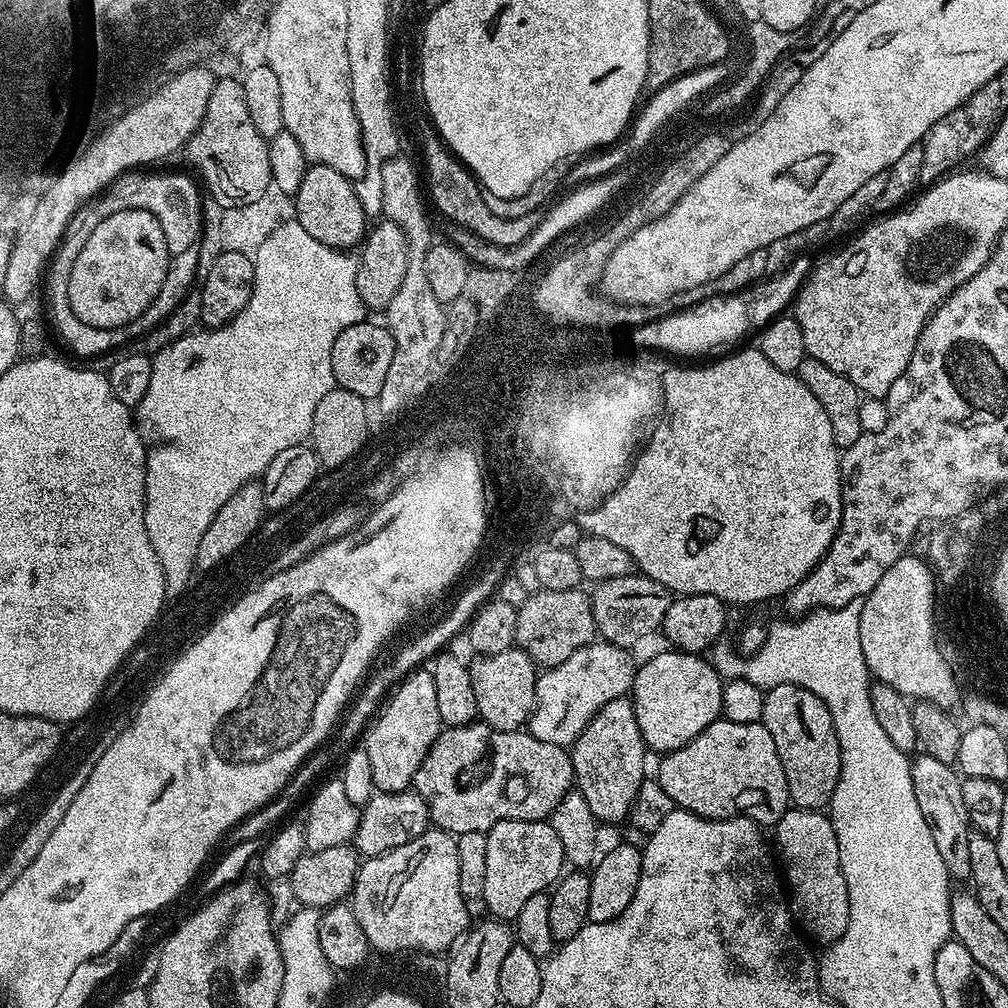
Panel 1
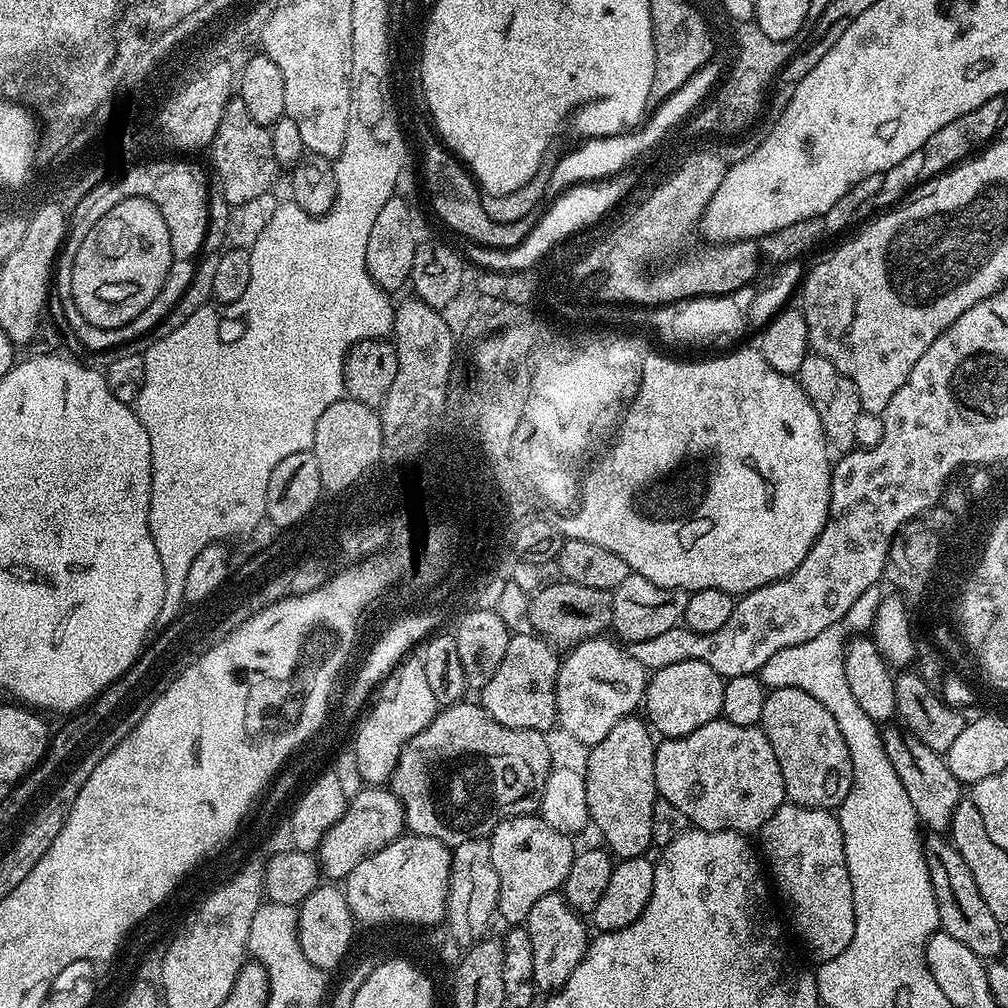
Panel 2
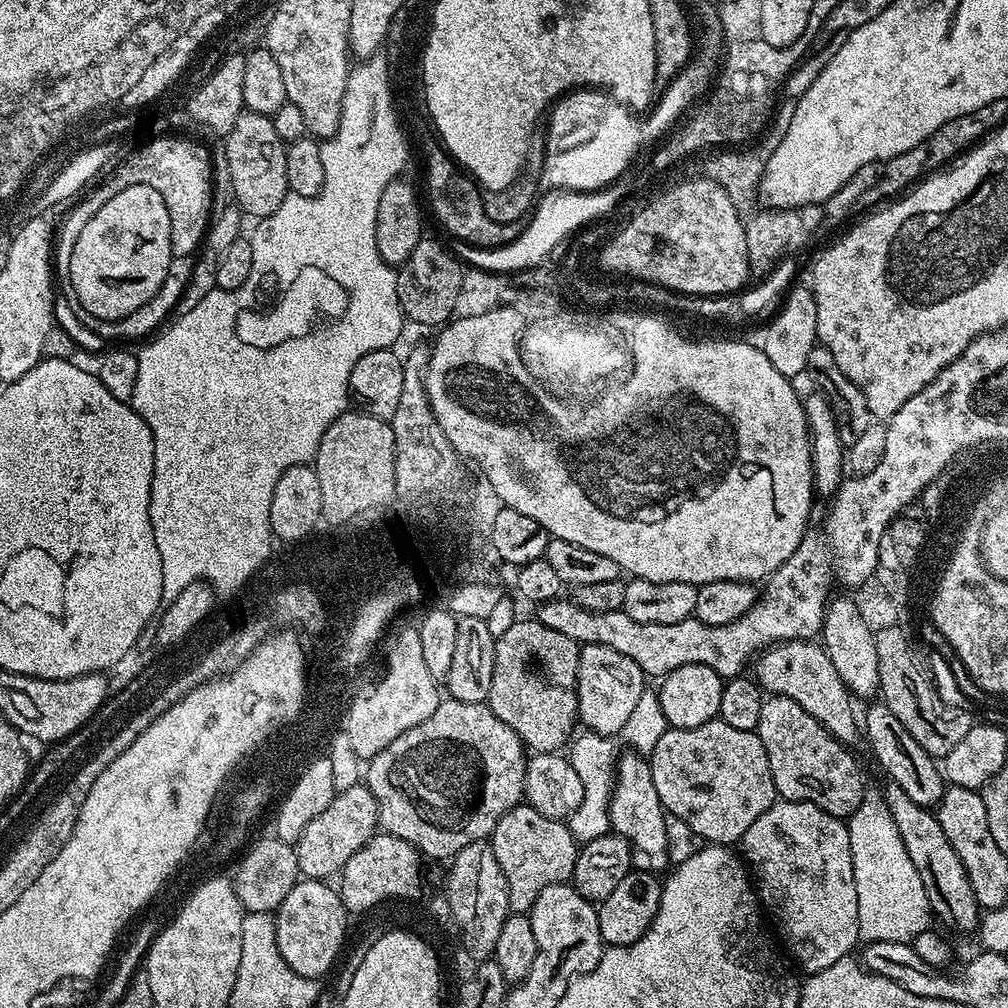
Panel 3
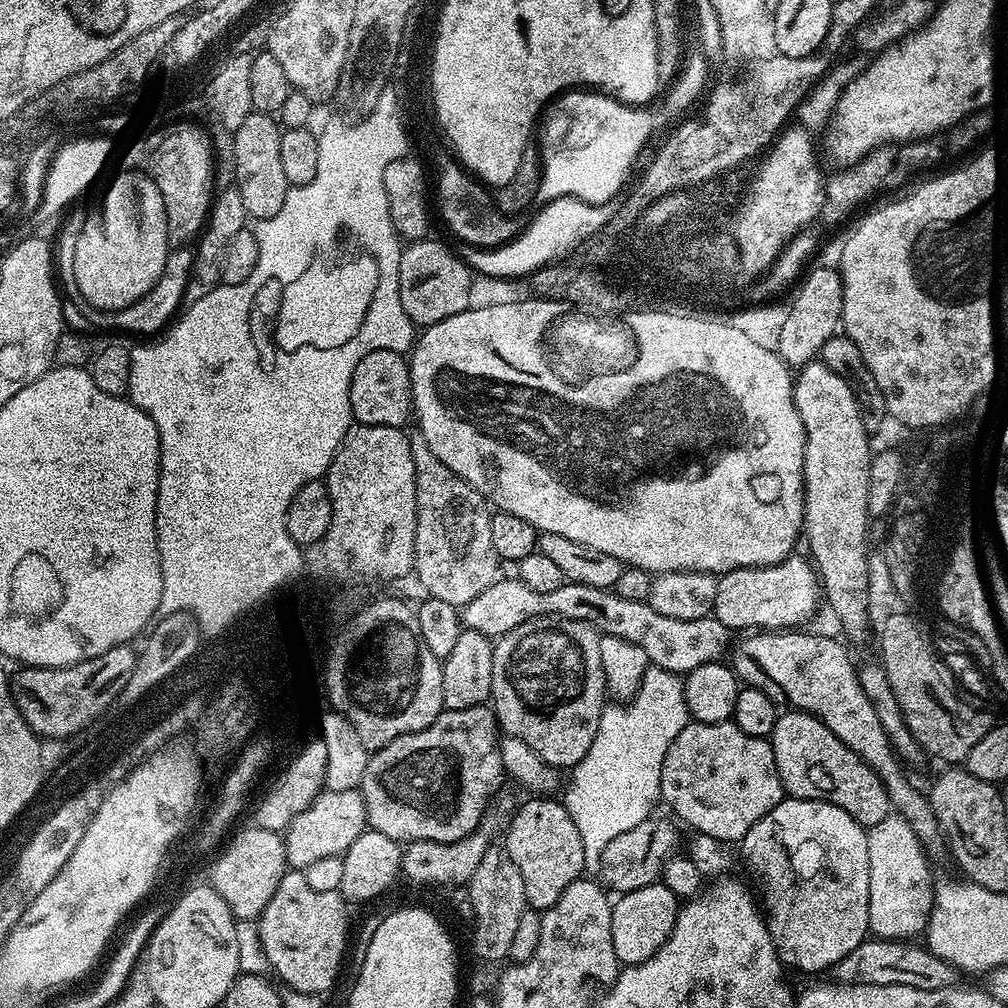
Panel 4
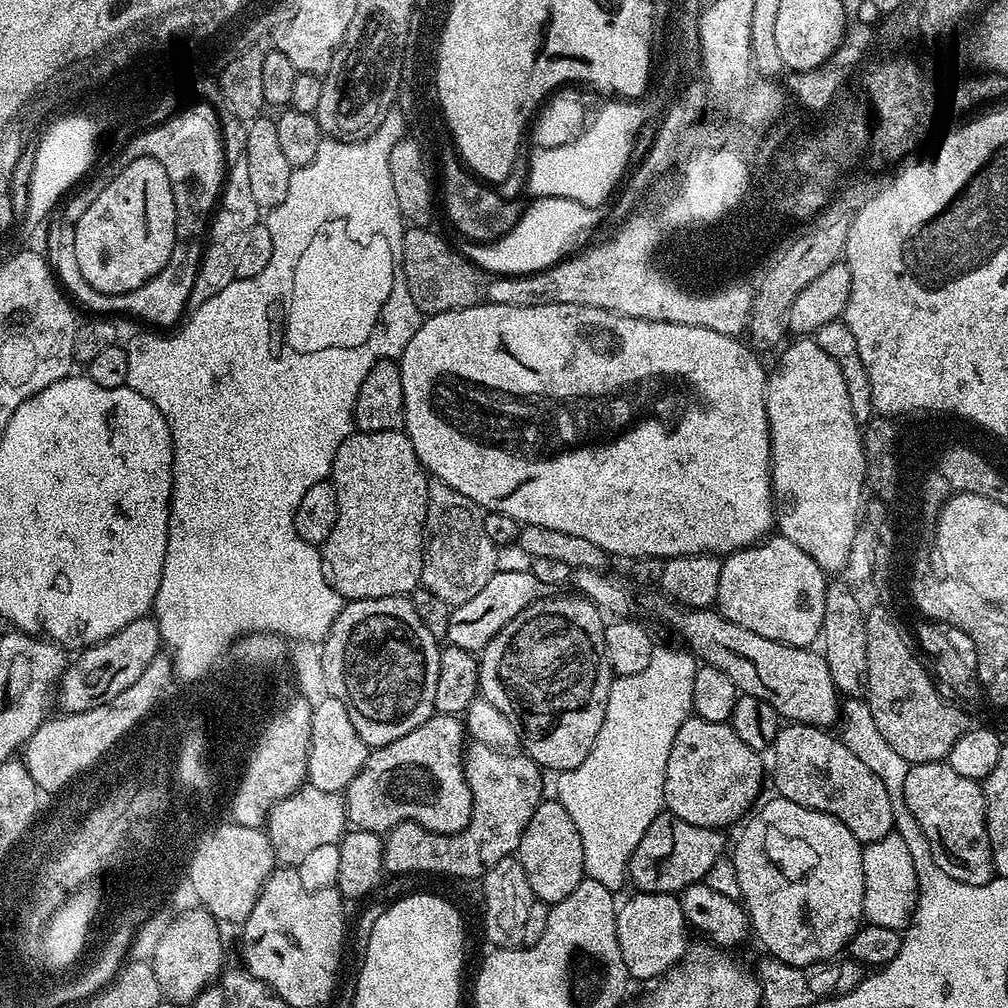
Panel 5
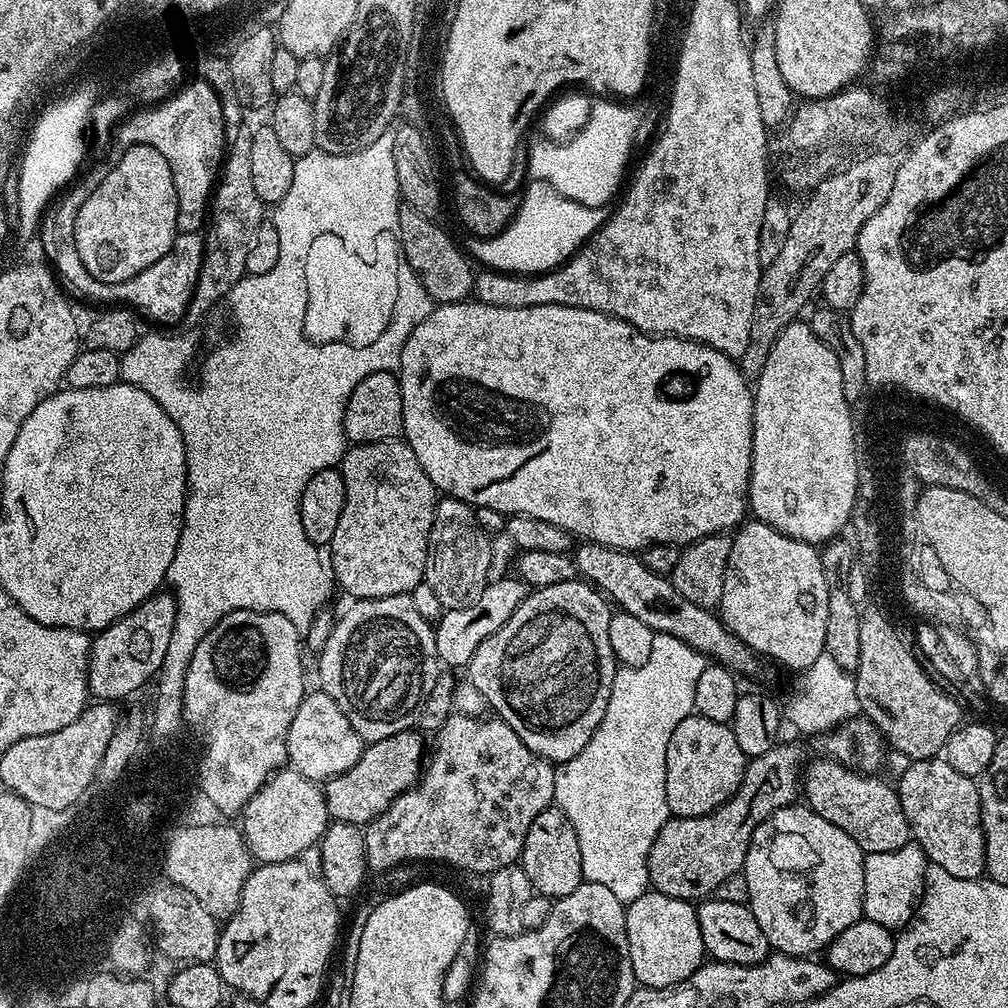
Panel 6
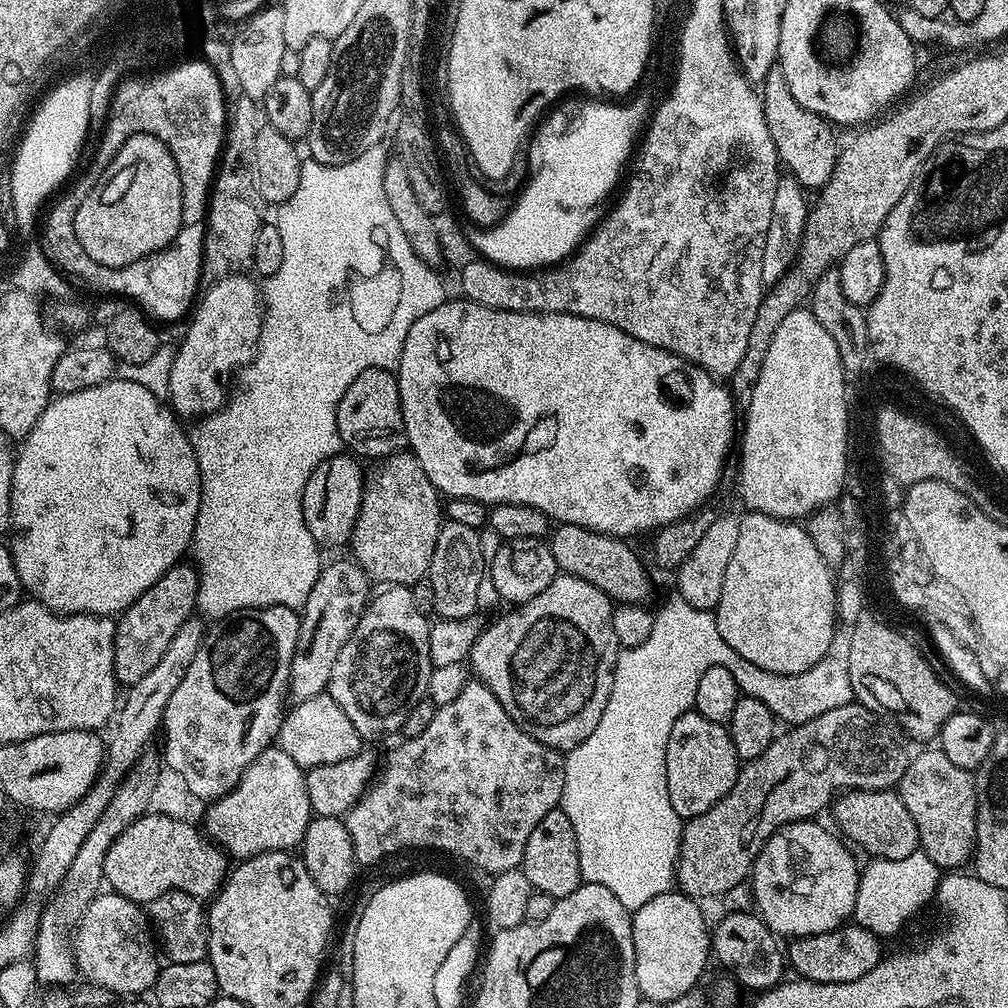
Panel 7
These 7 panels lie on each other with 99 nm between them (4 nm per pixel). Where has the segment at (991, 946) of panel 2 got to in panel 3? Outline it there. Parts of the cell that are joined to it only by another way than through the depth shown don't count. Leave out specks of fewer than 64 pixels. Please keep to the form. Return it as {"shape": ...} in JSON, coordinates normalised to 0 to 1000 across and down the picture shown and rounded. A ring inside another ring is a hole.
{"shape":[[[884,776],[878,777],[875,789],[883,810],[887,812],[887,819],[891,819],[891,827],[895,827],[895,839],[899,839],[899,847],[903,847],[903,855],[907,855],[907,863],[911,863],[911,871],[915,871],[915,879],[919,879],[921,897],[925,900],[925,908],[934,913],[940,921],[948,925],[967,926],[972,920],[974,902],[966,891],[966,879],[962,879],[962,871],[958,867],[958,859],[954,859],[954,851],[946,847],[946,839],[942,839],[942,831],[935,827],[935,819],[929,813],[928,805],[911,800],[899,789],[895,780]]]}

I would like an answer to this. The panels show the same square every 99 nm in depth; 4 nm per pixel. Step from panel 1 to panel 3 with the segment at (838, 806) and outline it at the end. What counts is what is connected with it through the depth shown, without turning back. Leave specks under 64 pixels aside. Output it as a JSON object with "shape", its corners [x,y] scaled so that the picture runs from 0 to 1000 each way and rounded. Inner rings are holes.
{"shape":[[[858,789],[856,796],[839,813],[843,827],[843,851],[847,855],[847,879],[851,879],[851,923],[853,933],[896,933],[903,935],[911,927],[922,924],[921,913],[926,912],[925,900],[921,897],[919,879],[915,879],[915,871],[911,871],[911,863],[907,863],[907,855],[903,855],[903,847],[899,847],[899,839],[895,839],[895,827],[891,827],[891,819],[887,819],[887,812],[879,800],[876,789]]]}

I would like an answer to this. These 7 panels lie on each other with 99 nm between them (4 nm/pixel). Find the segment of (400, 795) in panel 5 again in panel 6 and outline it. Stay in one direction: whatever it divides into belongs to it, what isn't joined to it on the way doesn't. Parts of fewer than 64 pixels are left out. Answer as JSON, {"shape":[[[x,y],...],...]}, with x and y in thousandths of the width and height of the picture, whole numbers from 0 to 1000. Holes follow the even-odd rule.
{"shape":[[[406,724],[391,728],[387,732],[368,735],[355,752],[355,756],[347,760],[347,764],[343,764],[338,770],[327,772],[320,779],[326,811],[330,814],[338,813],[344,817],[363,819],[371,812],[378,810],[400,786],[406,786],[415,777],[419,769],[419,759],[423,754],[423,738],[421,742],[420,732],[422,733],[416,725]]]}

